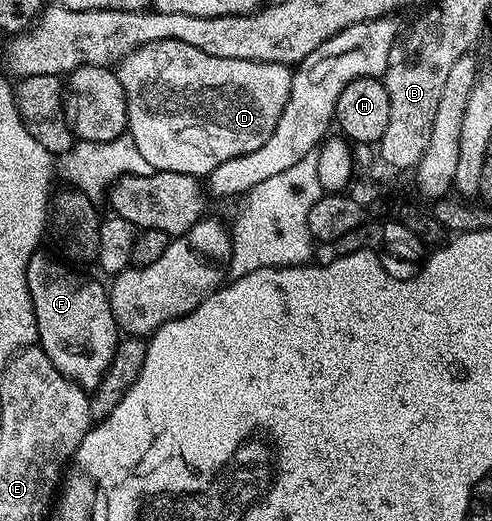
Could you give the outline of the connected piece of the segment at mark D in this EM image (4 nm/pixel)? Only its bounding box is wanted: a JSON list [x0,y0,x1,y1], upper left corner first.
[117,39,292,177]

